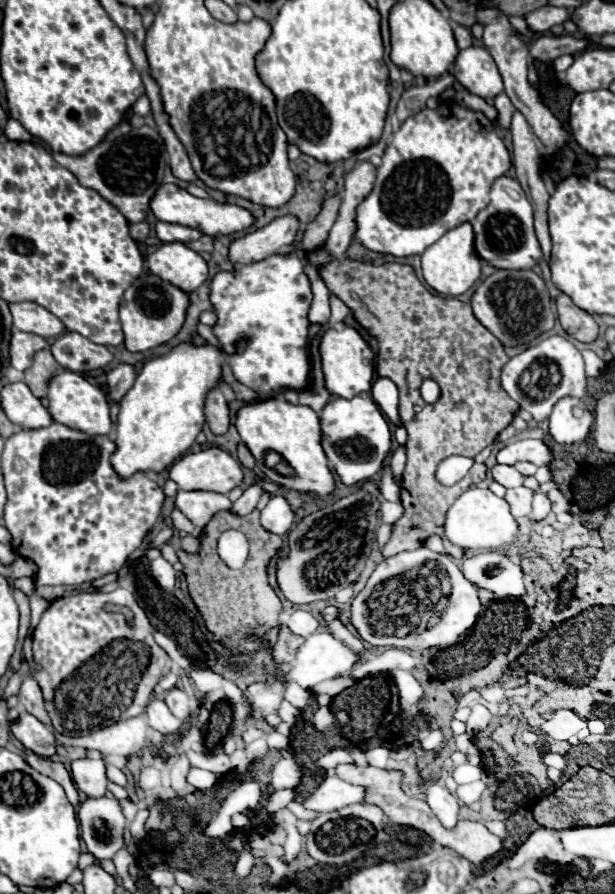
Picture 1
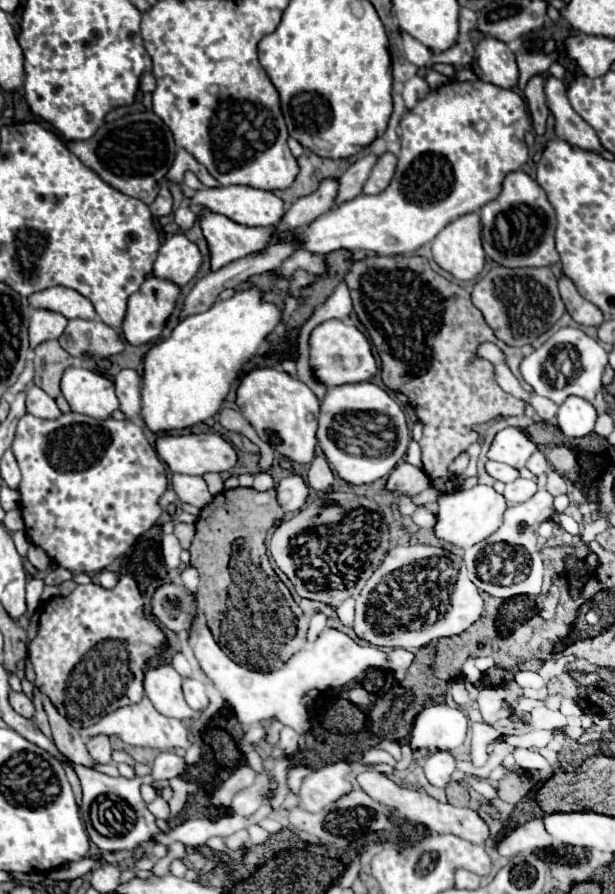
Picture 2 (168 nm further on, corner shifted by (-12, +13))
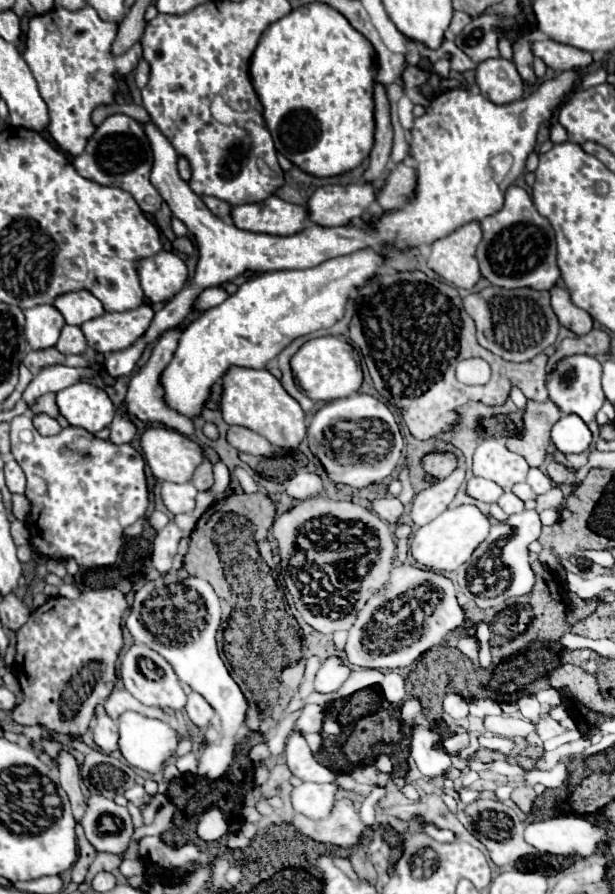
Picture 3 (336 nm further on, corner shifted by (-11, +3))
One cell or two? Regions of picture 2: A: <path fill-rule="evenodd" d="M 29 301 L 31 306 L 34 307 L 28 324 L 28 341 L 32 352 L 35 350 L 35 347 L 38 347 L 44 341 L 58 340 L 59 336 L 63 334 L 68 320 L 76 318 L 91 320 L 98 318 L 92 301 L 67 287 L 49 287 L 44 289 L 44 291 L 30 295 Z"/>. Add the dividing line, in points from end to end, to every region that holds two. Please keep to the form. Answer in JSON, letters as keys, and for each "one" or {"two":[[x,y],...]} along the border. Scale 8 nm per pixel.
{"A":{"two":[[34,308],[40,307],[55,310],[60,312],[67,320]]}}

